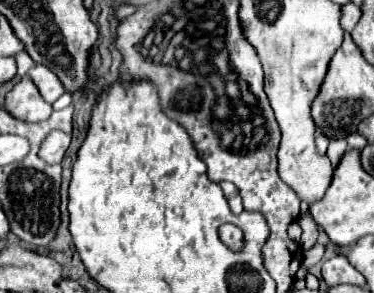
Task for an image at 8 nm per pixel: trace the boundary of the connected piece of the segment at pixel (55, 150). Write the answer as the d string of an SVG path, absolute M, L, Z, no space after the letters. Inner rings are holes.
M53 130L41 144L39 156L47 162L47 164L57 164L63 160L65 150L69 148L71 142L71 134L65 134L61 130Z

